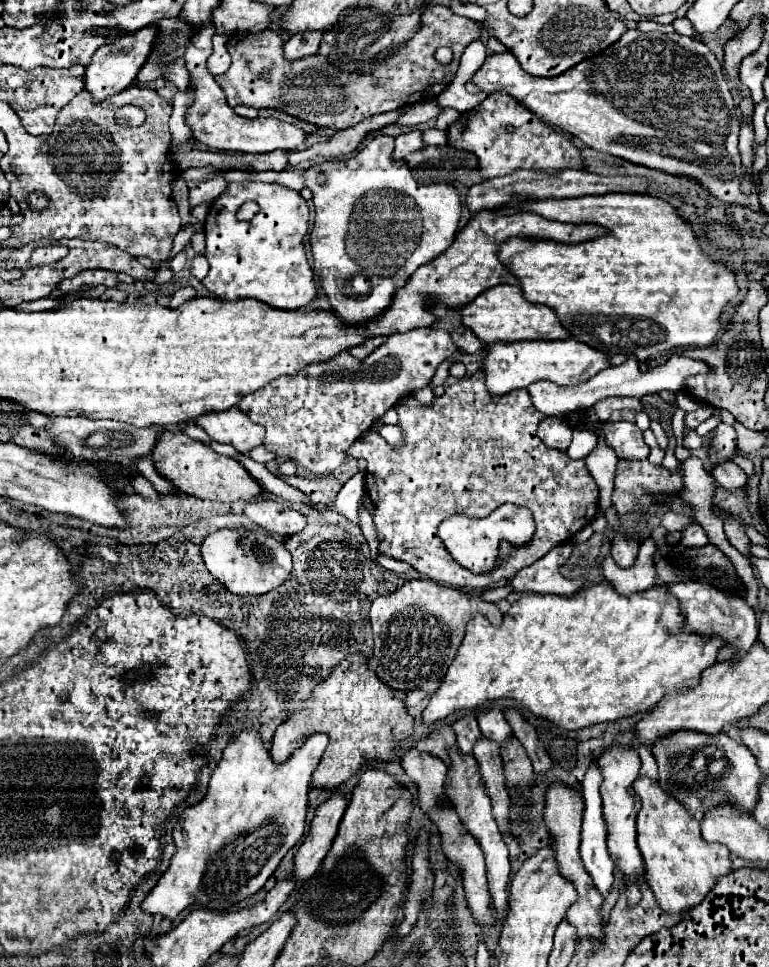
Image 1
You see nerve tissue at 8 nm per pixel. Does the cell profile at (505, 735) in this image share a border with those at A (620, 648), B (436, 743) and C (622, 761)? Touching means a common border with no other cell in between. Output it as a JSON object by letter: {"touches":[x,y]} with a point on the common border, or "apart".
{"A":{"touches":[486,707]},"B":"apart","C":"apart"}

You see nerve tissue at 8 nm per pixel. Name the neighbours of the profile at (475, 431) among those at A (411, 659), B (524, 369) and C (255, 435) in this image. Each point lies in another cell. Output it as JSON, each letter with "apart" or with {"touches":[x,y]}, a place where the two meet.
{"A":{"touches":[441,584]},"B":{"touches":[496,393]},"C":"apart"}

